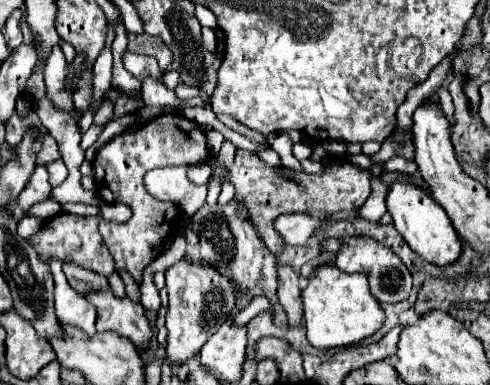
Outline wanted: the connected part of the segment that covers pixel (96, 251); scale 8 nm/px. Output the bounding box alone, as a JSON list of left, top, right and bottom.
[30,212,114,276]

